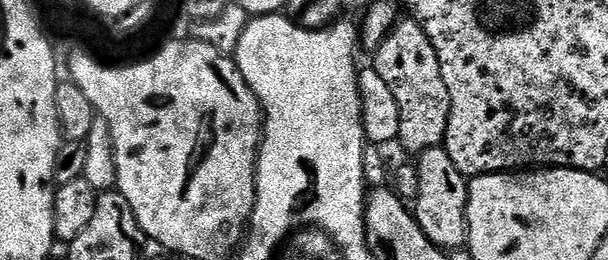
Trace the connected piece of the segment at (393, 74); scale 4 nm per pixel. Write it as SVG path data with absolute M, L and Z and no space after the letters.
M401 19L374 52L374 57L379 76L394 90L394 98L398 98L398 144L413 154L441 147L448 129L448 91L442 82L438 54L426 30L414 19Z

